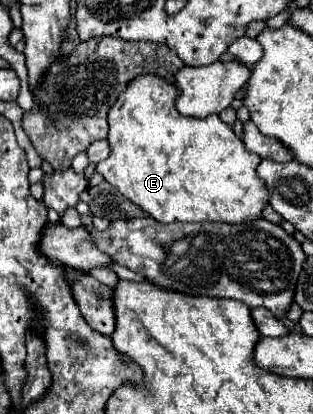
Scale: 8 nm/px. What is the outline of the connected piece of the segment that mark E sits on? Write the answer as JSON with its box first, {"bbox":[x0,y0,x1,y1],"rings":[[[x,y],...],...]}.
{"bbox":[97,75,269,223],"rings":[[[157,75],[135,77],[131,85],[117,97],[111,105],[109,117],[109,147],[111,153],[97,165],[97,171],[111,183],[121,195],[139,205],[147,215],[159,223],[201,223],[201,221],[221,221],[221,223],[241,223],[257,219],[269,201],[263,181],[257,177],[255,169],[259,157],[249,153],[243,141],[225,125],[219,115],[205,119],[183,117],[177,107],[177,87],[167,83]]]}

